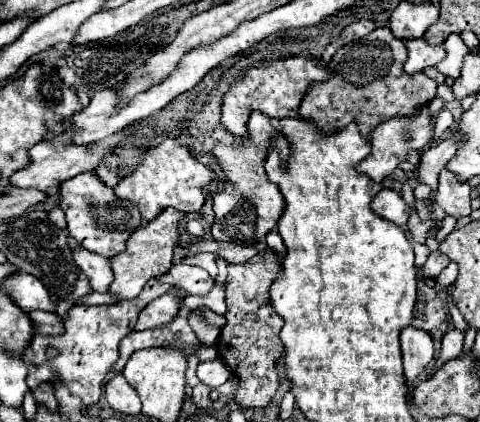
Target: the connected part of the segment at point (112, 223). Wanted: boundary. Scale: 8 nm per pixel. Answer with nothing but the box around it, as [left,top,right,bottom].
[59,173,141,259]

